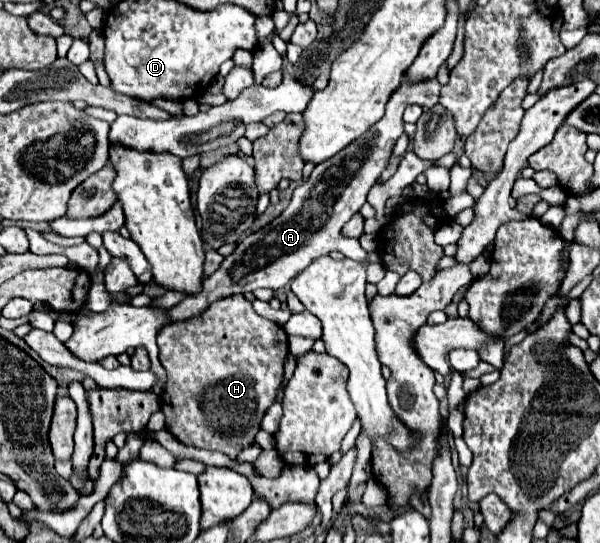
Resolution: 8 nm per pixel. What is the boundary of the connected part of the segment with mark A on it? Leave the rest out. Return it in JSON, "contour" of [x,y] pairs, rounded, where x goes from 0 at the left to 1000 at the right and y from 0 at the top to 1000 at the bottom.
{"contour":[[[710,147],[710,155],[690,155],[690,162],[683,162],[683,155],[670,155],[650,177],[637,221],[630,221],[603,254],[590,258],[570,280],[533,298],[517,328],[490,350],[480,383],[437,424],[413,431],[397,449],[393,464],[377,471],[373,486],[340,516],[340,534],[330,545],[310,545],[300,560],[283,567],[283,575],[277,578],[277,597],[330,586],[340,571],[350,567],[353,556],[377,545],[420,538],[427,530],[467,534],[490,508],[497,508],[497,501],[503,501],[503,494],[510,494],[517,479],[527,479],[537,468],[550,468],[553,460],[563,460],[587,479],[610,479],[613,468],[600,457],[600,446],[593,438],[573,438],[567,431],[567,420],[603,383],[613,350],[643,309],[657,265],[670,247],[673,199],[683,192],[720,199],[730,188],[730,177],[733,155],[727,147]]]}

